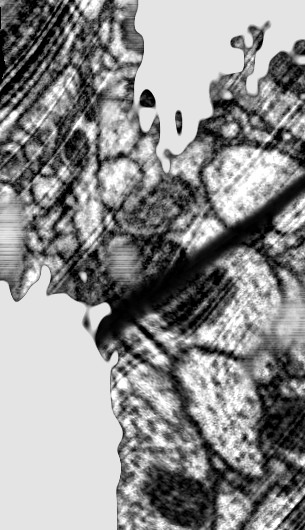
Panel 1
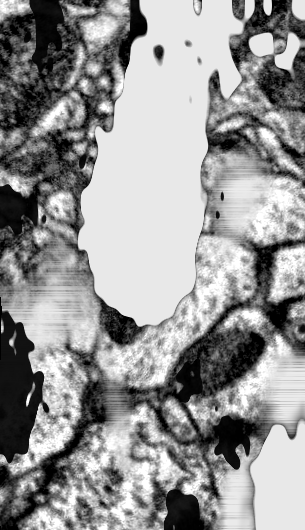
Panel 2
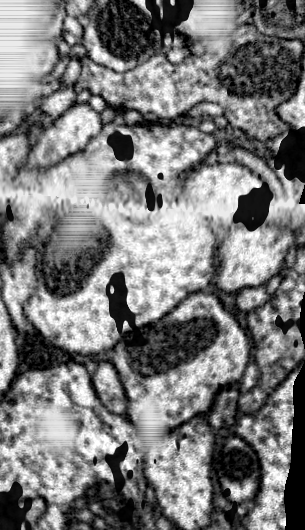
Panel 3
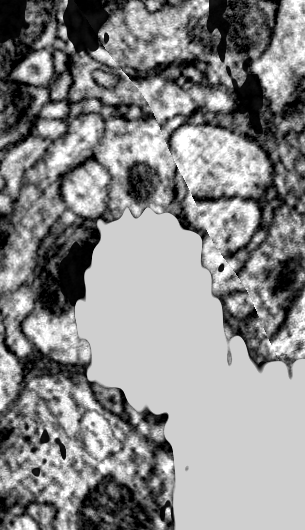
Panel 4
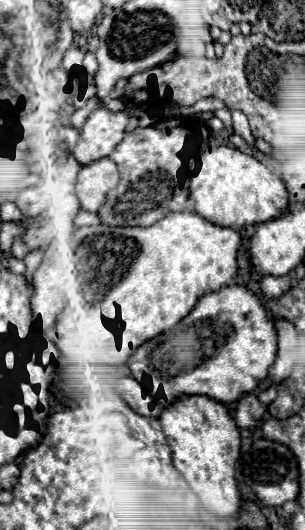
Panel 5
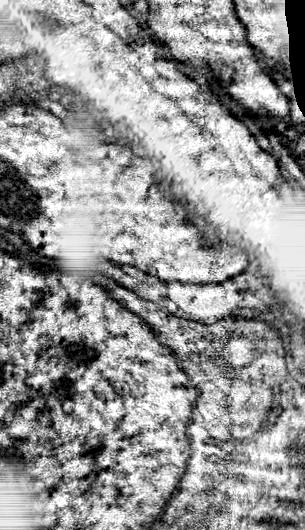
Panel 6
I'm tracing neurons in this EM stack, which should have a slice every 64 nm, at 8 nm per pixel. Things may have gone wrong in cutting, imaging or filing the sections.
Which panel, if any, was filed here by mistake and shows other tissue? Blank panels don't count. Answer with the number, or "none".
6

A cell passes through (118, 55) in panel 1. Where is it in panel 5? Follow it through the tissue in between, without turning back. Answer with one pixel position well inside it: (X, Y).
(136, 34)

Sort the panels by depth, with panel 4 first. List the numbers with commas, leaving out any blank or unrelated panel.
4, 3, 2, 5, 1

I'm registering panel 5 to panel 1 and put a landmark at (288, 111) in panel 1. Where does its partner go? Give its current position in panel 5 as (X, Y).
(264, 119)

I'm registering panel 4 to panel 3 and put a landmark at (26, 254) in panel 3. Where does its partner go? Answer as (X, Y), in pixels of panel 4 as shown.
(25, 267)

